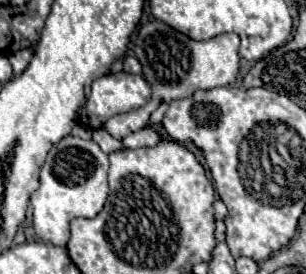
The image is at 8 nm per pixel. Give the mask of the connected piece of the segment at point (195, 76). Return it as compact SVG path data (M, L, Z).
M149 21L137 31L133 53L143 67L143 77L149 83L153 95L145 107L131 113L115 115L103 125L115 139L123 139L125 135L129 135L129 131L143 129L149 121L149 115L161 103L185 99L197 89L215 89L231 85L239 73L239 37L235 33L223 33L207 41L195 41L165 25L163 21Z

